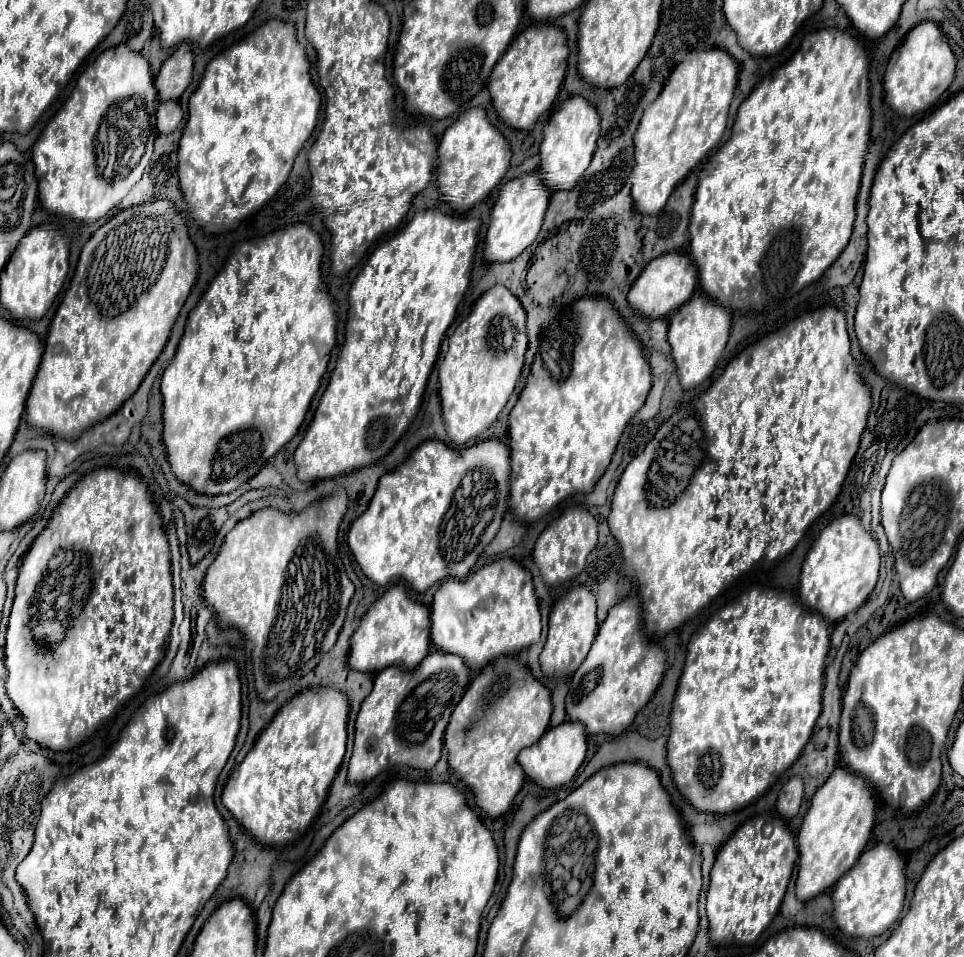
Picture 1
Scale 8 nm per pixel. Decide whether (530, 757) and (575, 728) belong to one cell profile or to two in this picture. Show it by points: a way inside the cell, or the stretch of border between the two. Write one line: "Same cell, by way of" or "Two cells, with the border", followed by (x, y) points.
Same cell, by way of (541, 768)

